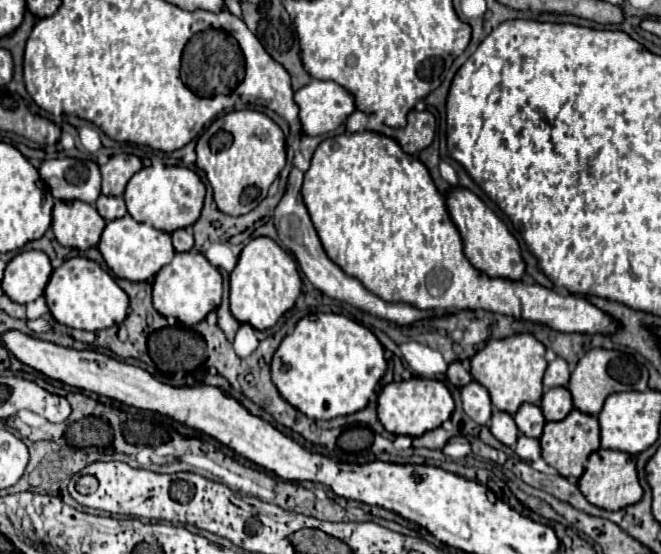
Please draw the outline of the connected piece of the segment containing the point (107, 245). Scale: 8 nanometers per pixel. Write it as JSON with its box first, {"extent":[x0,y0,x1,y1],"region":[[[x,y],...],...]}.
{"extent":[99,215,175,283],"region":[[[129,215],[107,223],[107,227],[101,235],[101,241],[99,241],[99,251],[105,259],[105,263],[109,265],[109,269],[117,277],[135,281],[135,283],[153,279],[159,273],[159,269],[163,265],[167,265],[175,255],[169,233],[161,233],[159,229],[153,229],[149,225],[141,225],[141,223],[133,221],[133,217],[129,217]]]}

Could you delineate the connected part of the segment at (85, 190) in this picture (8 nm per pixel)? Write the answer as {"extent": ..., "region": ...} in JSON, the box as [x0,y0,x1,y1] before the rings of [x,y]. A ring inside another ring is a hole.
{"extent":[39,159,101,203],"region":[[[49,159],[43,161],[39,169],[41,179],[47,183],[51,195],[59,201],[85,201],[85,203],[95,203],[97,197],[101,195],[101,175],[99,167],[95,161],[81,161],[81,159]]]}

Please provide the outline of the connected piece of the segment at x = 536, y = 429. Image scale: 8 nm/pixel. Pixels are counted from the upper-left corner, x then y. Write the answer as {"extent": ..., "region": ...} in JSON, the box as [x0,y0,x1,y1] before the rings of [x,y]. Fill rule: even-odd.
{"extent":[515,403,545,439],"region":[[[525,403],[525,405],[515,413],[515,423],[517,423],[517,427],[519,427],[519,431],[521,431],[523,435],[539,439],[541,433],[543,433],[545,417],[543,417],[539,405],[529,405],[529,403]]]}

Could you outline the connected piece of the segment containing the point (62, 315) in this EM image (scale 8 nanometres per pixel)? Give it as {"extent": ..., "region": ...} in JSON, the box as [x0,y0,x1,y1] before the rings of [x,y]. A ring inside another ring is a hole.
{"extent":[45,257,129,331],"region":[[[73,257],[53,271],[45,289],[45,299],[57,323],[83,331],[101,331],[113,325],[121,325],[127,317],[129,307],[129,297],[115,283],[115,279],[95,261],[85,257]]]}

